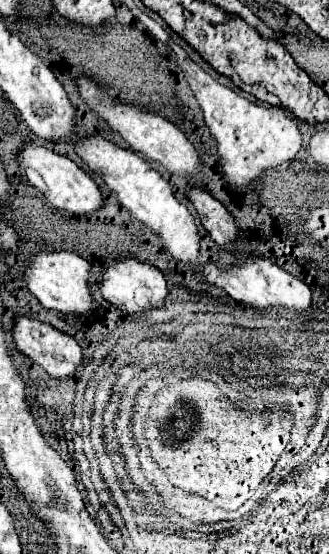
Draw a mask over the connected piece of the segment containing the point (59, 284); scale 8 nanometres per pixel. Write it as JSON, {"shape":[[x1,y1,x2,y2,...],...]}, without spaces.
{"shape":[[71,251,59,253,39,253,33,257,29,269,25,271,25,281,29,291,41,301,45,309,55,309,71,315,91,315,99,309,99,303,91,295,91,269,93,263]]}

